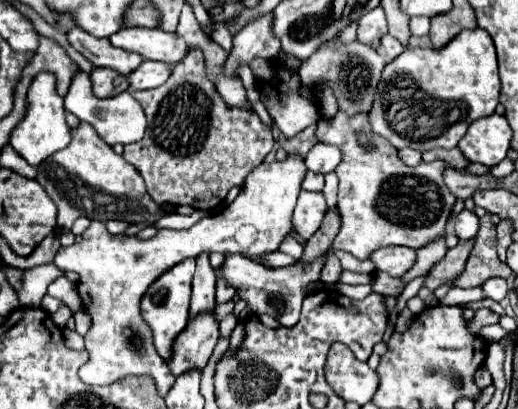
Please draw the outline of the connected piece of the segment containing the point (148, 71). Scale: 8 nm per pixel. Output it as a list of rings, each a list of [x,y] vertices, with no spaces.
[[[144,61],[136,71],[132,71],[128,75],[128,79],[130,79],[130,87],[134,87],[134,89],[154,89],[154,87],[164,85],[168,81],[170,73],[172,71],[166,63]]]

